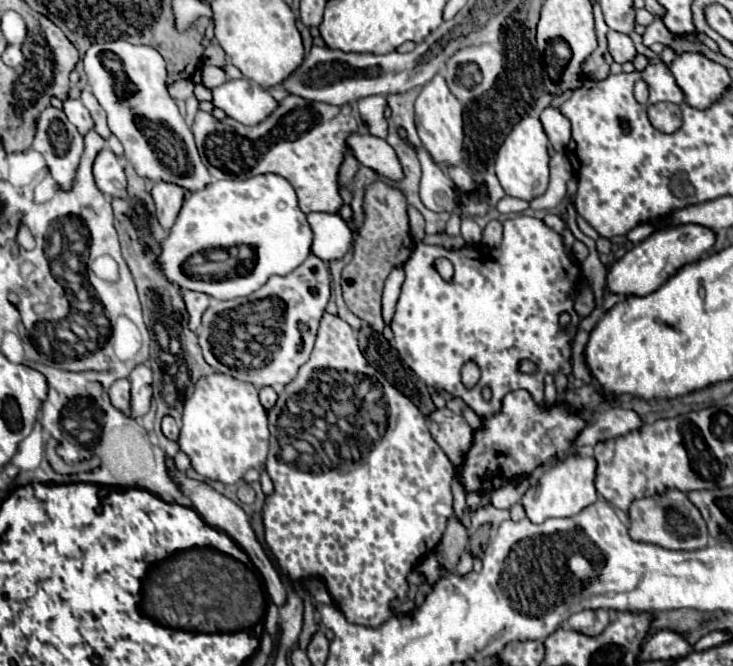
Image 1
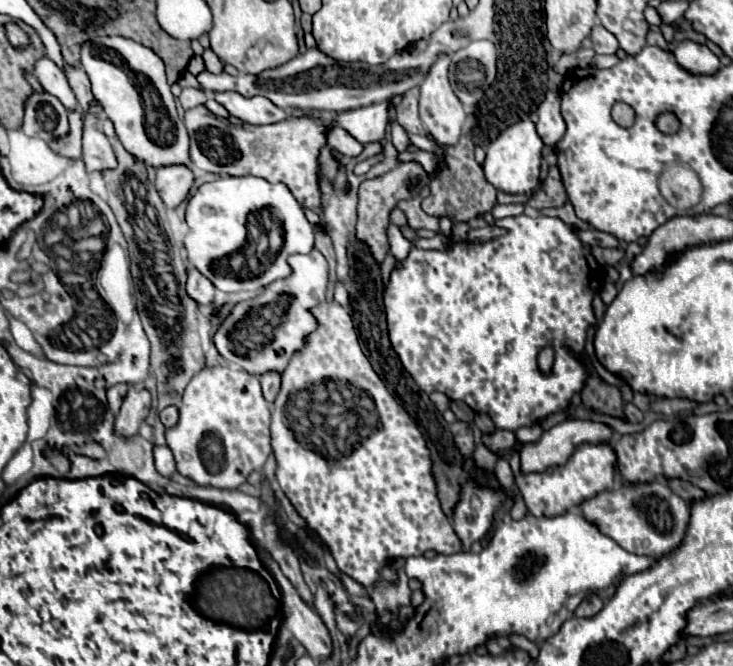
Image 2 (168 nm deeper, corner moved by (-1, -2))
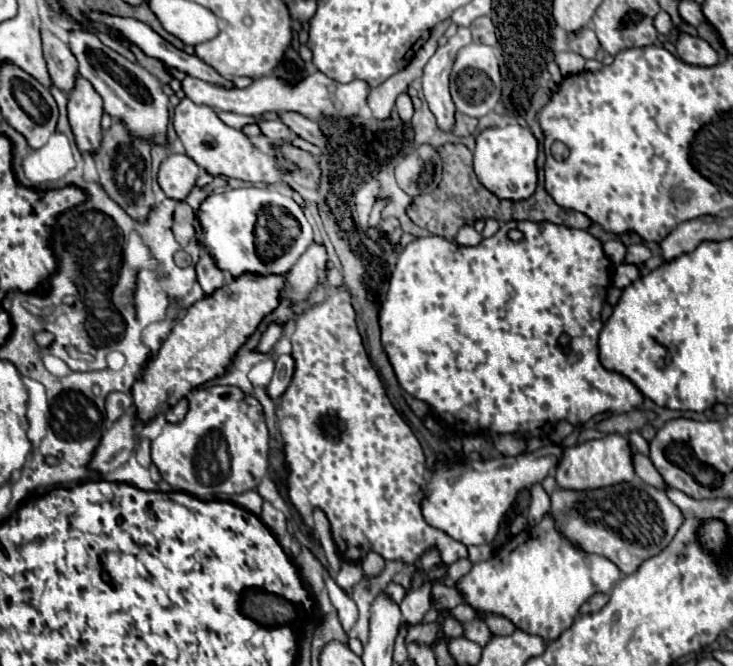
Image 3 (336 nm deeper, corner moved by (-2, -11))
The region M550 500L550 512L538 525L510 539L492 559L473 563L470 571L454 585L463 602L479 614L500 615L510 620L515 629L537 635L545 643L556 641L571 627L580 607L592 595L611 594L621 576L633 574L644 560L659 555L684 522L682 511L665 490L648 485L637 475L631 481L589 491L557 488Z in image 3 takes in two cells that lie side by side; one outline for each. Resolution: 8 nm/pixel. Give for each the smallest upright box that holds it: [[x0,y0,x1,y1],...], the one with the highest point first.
[[550,475,684,575],[454,513,623,643]]

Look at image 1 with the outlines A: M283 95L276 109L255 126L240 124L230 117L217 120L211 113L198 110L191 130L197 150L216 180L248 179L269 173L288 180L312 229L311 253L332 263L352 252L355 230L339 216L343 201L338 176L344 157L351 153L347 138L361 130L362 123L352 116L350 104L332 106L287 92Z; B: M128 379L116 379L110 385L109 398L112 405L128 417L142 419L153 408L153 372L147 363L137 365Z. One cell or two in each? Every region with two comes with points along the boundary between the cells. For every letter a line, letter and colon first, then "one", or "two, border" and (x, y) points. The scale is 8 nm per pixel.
A: two, border (306, 214), (311, 211), (328, 211), (338, 214)
B: two, border (127, 379), (130, 385), (130, 412), (132, 415)

